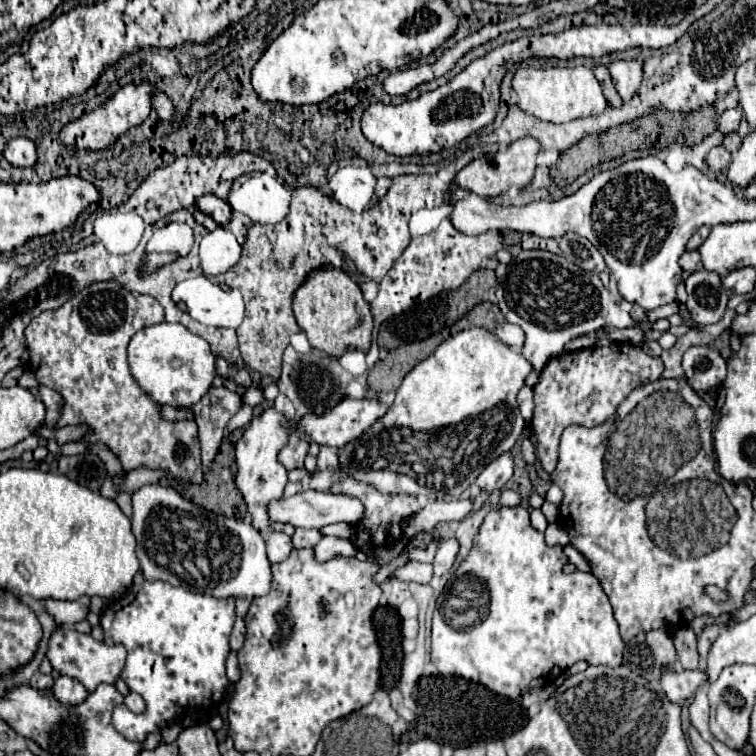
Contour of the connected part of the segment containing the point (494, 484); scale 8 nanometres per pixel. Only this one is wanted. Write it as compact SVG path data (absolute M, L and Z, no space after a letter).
M508 452L508 454L502 454L500 458L496 458L492 464L488 464L476 478L476 484L484 492L494 492L494 490L504 488L504 484L512 478L512 472L514 472L514 462Z

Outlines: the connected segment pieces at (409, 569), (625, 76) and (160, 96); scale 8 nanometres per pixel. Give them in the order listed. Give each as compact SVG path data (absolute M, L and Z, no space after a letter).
M408 562L404 568L394 572L400 580L406 582L418 582L418 584L428 584L432 580L432 564L424 562Z
M616 60L608 66L614 86L622 100L630 100L642 82L642 64L638 60Z
M164 92L156 94L154 108L158 112L158 120L172 120L174 118L174 102Z

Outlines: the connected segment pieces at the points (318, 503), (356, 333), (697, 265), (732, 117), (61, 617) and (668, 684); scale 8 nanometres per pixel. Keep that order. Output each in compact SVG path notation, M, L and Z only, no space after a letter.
M304 490L300 494L294 494L292 498L276 500L268 506L268 512L272 522L290 522L294 528L322 528L334 522L358 524L364 520L364 508L358 498L346 494L332 494L329 490Z
M322 266L318 268L318 272L310 272L310 276L306 276L306 284L300 284L298 292L294 292L292 308L296 322L306 332L310 344L318 350L324 350L328 356L338 358L348 348L370 348L370 306L366 304L360 286L346 270Z
M696 250L692 252L684 252L682 258L680 258L680 266L688 272L696 272L696 270L702 270L702 262L700 262L700 254Z
M740 108L722 112L722 116L720 116L720 120L718 120L718 130L720 130L722 134L736 132L736 130L738 130L738 124L740 124L740 118L742 118L742 110L740 110Z
M82 596L74 602L62 602L62 600L46 600L48 612L54 616L56 624L76 624L86 618L90 610L90 598Z
M666 670L660 682L670 702L684 704L706 682L706 672L704 670L682 670L682 672Z

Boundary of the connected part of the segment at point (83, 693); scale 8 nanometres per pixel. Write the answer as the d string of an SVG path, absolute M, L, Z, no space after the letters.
M60 676L52 688L54 698L66 706L74 706L74 704L82 704L82 700L88 698L88 690L74 678L68 676Z

